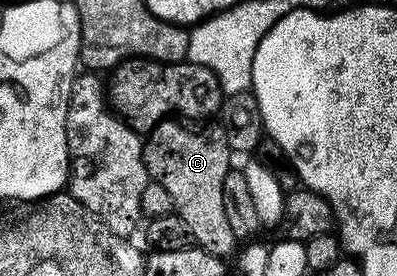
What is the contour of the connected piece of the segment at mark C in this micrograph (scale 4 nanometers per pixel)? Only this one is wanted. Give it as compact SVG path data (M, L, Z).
M177 118L164 120L144 137L141 153L150 180L171 194L173 212L187 226L192 243L212 256L229 258L239 244L223 210L223 178L231 170L231 153L225 129L205 127L209 126L190 126Z

